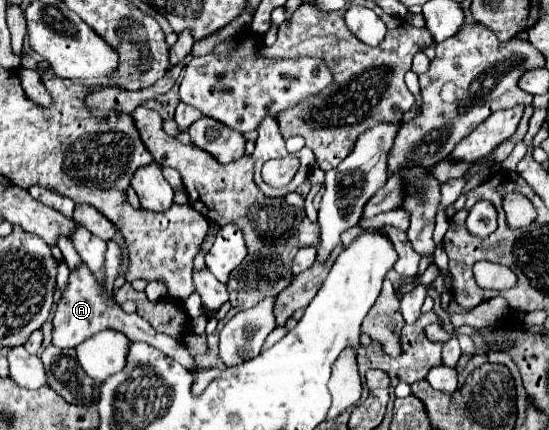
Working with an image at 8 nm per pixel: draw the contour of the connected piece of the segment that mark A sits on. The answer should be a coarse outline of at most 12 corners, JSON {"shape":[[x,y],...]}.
{"shape":[[107,240],[105,278],[71,270],[53,316],[53,344],[75,348],[101,330],[197,368],[185,346],[113,300],[121,246]]}

